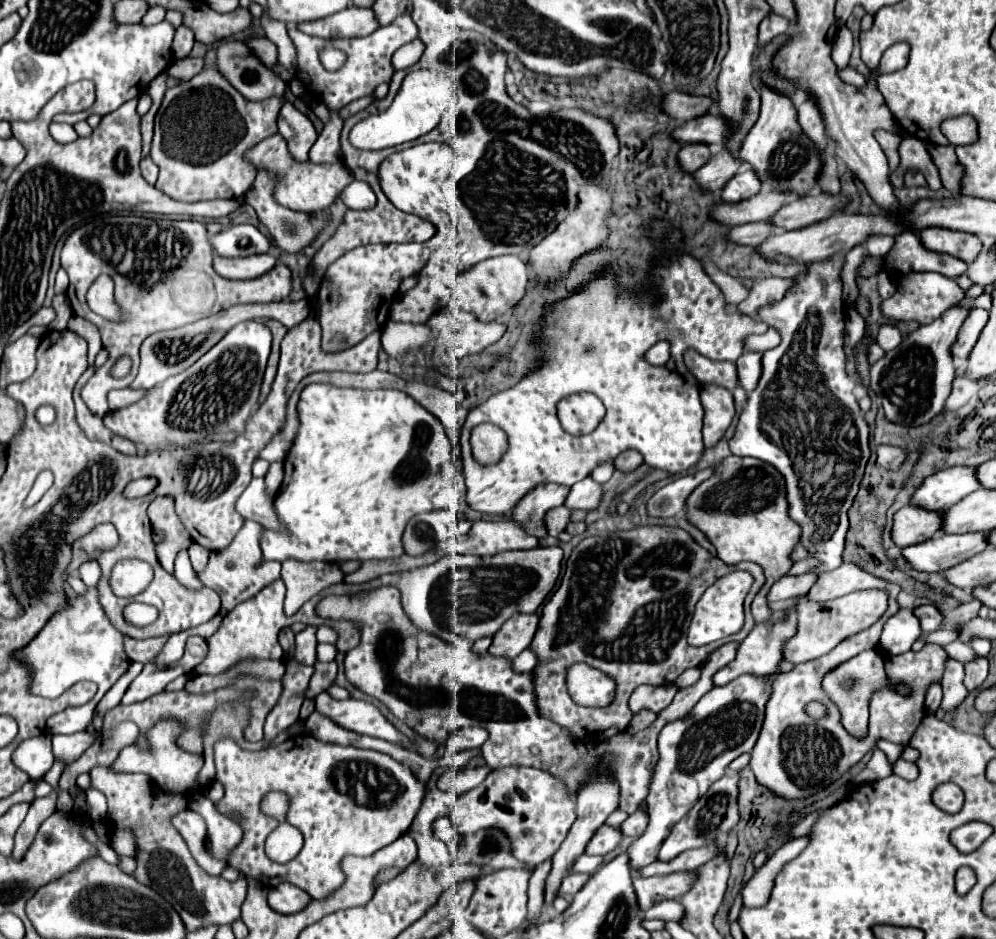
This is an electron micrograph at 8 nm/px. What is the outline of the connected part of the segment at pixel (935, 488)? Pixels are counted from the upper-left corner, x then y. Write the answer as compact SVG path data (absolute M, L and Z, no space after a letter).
M951 466L929 476L911 498L911 504L927 510L947 510L967 494L979 490L977 466Z

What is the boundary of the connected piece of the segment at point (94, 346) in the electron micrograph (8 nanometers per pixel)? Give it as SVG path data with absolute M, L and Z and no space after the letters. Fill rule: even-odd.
M73 316L71 322L79 322L79 334L81 334L81 336L87 340L87 344L89 344L89 364L93 366L95 356L97 356L97 352L101 350L101 336L99 336L99 330L97 330L91 322L87 322L87 320L79 318L79 316Z

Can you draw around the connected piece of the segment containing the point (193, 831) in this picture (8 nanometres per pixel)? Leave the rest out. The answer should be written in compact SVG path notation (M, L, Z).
M181 810L171 818L171 824L177 828L177 832L183 836L183 840L189 846L191 856L195 862L211 876L219 876L219 872L225 868L225 862L219 862L211 858L205 850L205 824L203 820L191 812L191 810Z

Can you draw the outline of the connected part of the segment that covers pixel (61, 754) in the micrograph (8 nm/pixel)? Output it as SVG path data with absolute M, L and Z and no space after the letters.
M77 732L77 734L55 734L53 736L53 754L55 758L61 758L65 762L77 760L91 744L95 742L95 736L89 732Z

